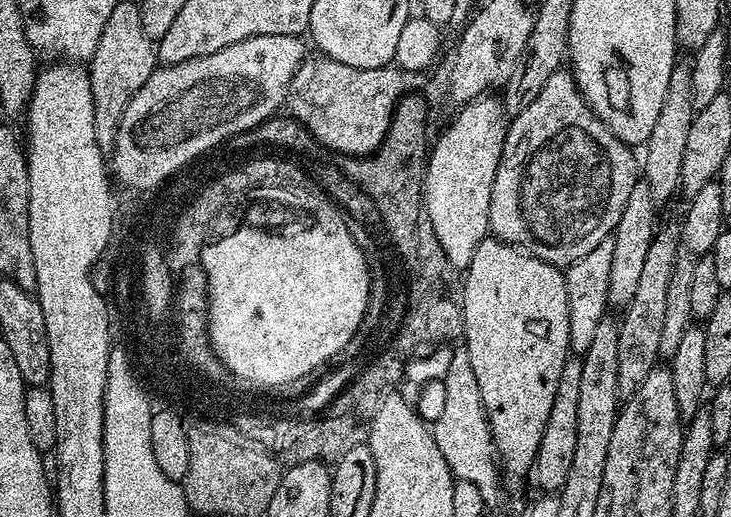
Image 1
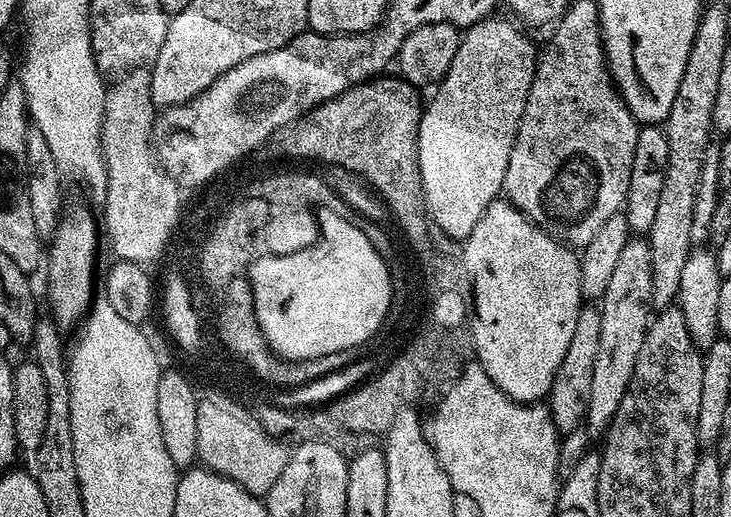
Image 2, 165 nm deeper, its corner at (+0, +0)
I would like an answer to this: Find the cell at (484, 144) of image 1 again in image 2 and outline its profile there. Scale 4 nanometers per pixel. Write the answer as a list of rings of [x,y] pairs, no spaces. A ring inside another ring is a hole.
[[[482,19],[461,35],[458,54],[454,54],[450,70],[435,89],[436,97],[429,104],[427,101],[420,118],[418,154],[423,157],[421,180],[427,189],[427,204],[432,205],[430,213],[436,215],[438,226],[457,242],[468,239],[482,214],[501,195],[510,150],[536,73],[538,48],[532,45],[529,33],[511,19],[496,19]]]

